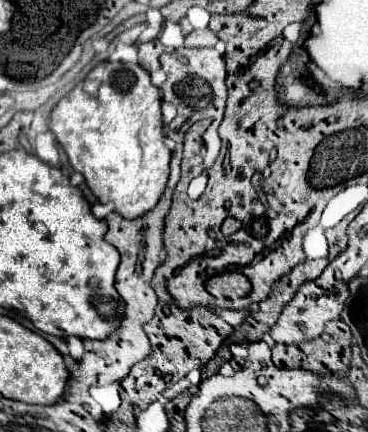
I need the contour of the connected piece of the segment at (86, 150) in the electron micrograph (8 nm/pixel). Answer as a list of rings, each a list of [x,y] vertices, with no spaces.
[[[100,63],[88,73],[88,79],[102,81],[100,97],[88,97],[82,91],[82,85],[78,85],[52,109],[50,131],[64,147],[74,171],[86,177],[88,187],[100,199],[100,203],[114,203],[116,213],[120,213],[124,219],[142,217],[156,207],[170,175],[172,151],[164,145],[164,123],[160,111],[162,93],[152,85],[150,73],[146,69],[130,63]]]

